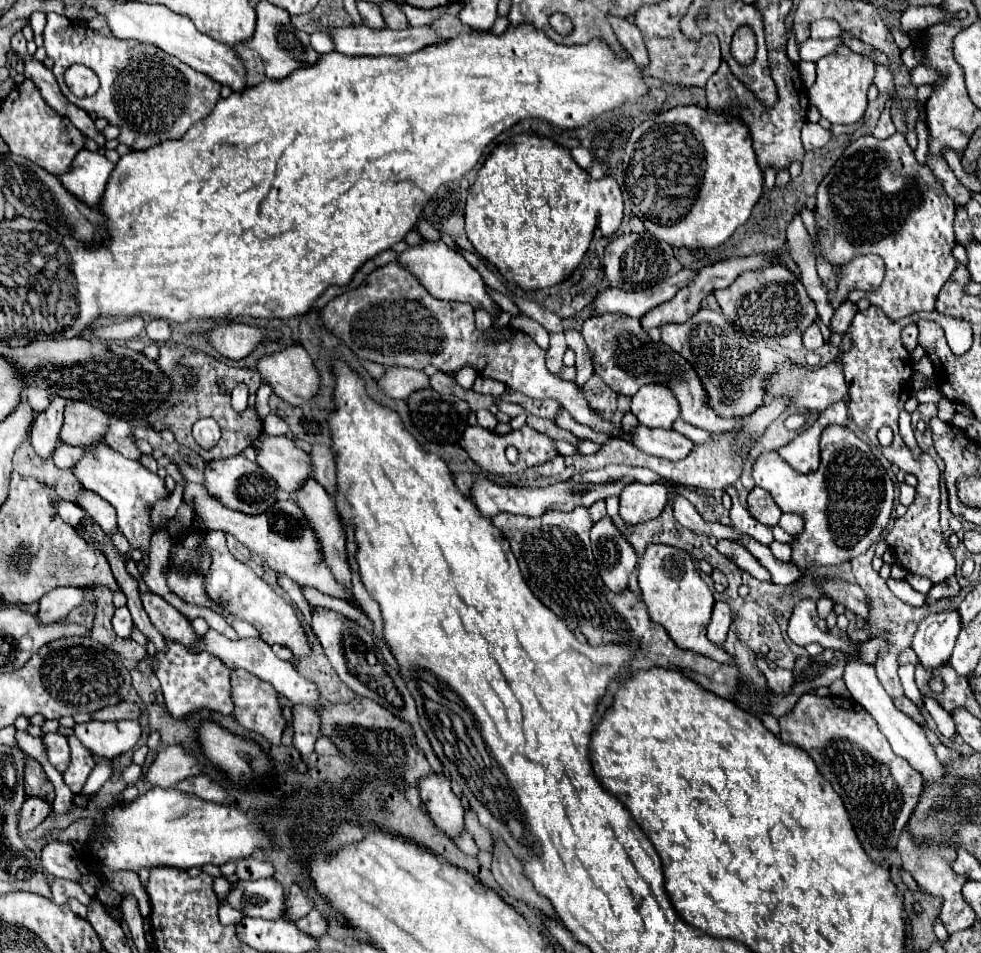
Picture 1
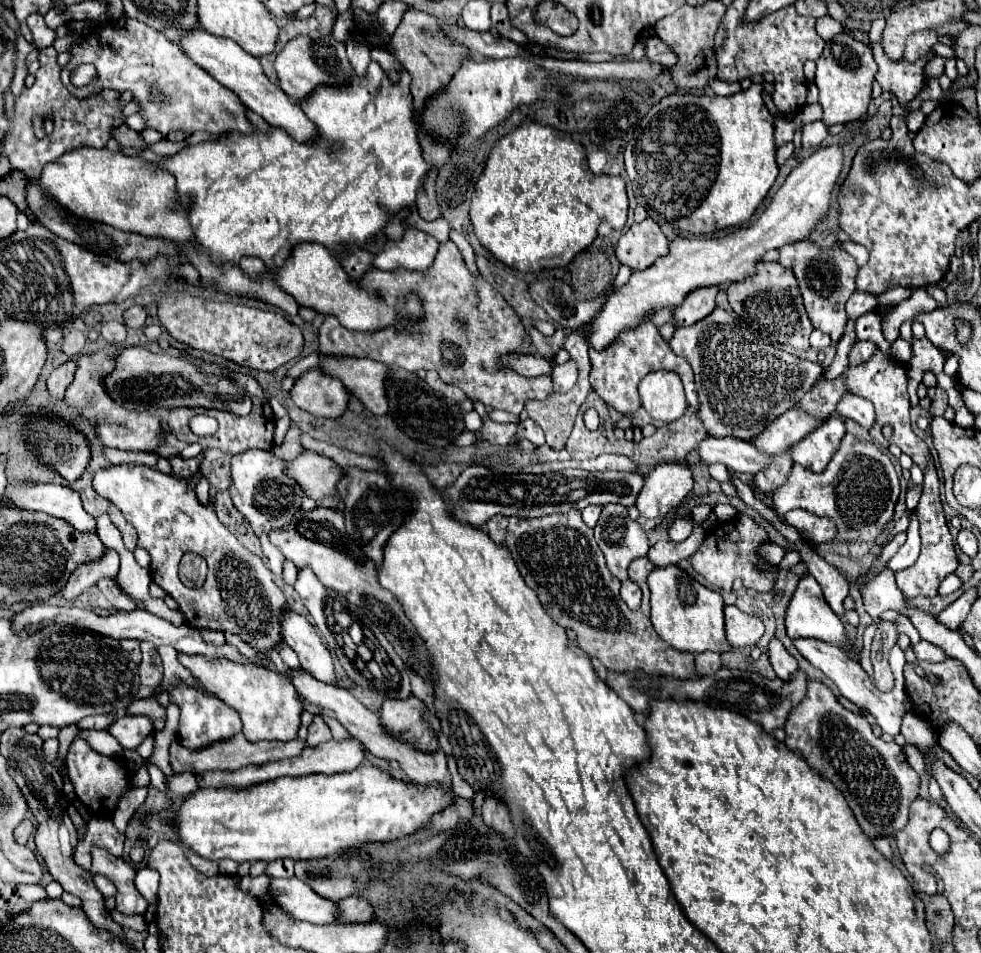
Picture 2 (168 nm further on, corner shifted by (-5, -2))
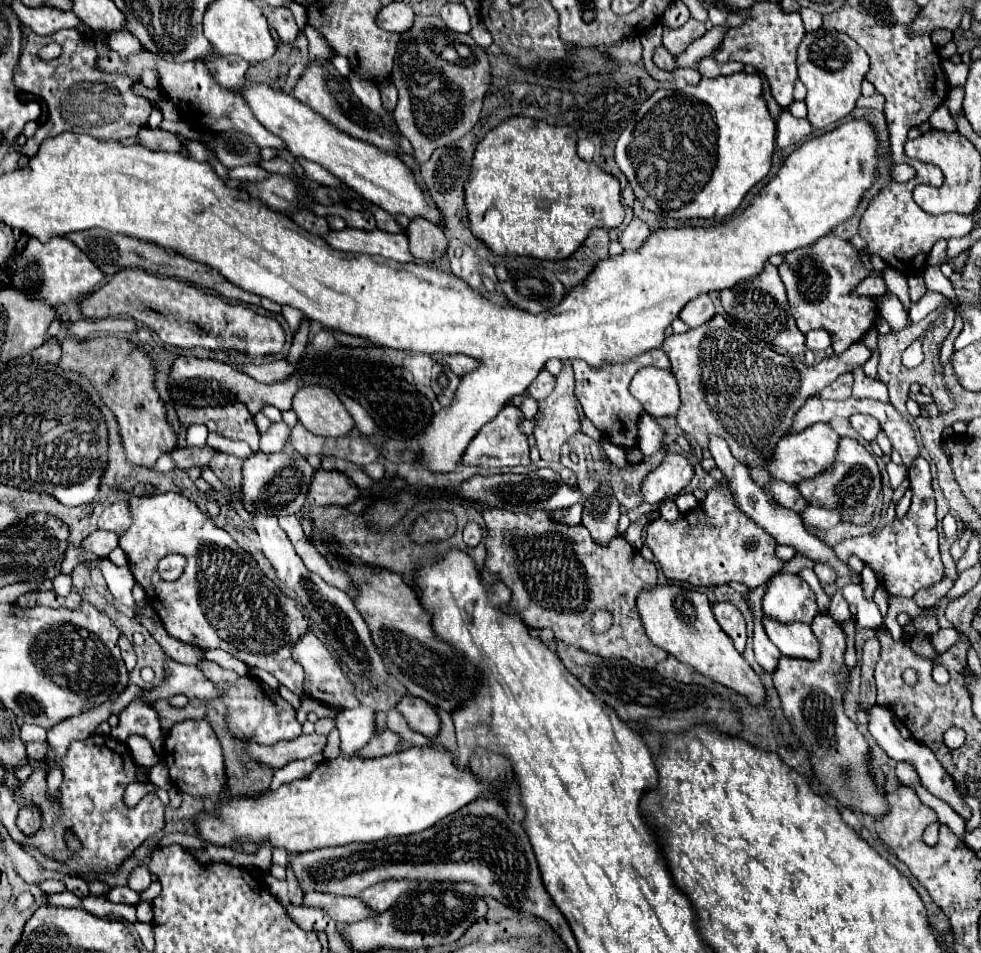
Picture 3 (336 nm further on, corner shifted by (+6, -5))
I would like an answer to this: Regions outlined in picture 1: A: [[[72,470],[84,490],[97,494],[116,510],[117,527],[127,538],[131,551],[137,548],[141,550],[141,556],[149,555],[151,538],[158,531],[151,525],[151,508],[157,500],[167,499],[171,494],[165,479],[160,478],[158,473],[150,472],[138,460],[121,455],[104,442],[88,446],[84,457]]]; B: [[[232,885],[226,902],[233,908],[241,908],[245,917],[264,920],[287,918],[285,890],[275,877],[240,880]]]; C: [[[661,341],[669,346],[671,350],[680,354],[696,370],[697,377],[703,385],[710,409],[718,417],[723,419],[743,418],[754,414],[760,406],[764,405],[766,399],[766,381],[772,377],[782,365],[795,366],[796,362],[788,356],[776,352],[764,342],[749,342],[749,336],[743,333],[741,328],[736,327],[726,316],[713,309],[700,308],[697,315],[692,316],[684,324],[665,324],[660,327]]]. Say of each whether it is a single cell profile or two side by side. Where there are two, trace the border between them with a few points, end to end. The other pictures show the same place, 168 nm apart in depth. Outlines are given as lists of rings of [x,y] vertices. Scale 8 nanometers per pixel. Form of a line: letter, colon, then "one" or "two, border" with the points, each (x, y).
A: one
B: one
C: one

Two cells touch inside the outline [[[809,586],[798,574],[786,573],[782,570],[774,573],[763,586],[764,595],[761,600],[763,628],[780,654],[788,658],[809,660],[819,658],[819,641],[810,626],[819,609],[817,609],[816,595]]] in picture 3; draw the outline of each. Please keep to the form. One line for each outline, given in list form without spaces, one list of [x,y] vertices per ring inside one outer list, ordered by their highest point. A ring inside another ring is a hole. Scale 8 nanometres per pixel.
[[[779,570],[763,586],[763,613],[779,622],[812,623],[819,609],[809,586],[798,574]]]
[[[762,614],[763,628],[768,639],[779,649],[780,654],[788,658],[817,660],[820,645],[811,631],[810,624],[802,622],[779,622],[766,614]]]

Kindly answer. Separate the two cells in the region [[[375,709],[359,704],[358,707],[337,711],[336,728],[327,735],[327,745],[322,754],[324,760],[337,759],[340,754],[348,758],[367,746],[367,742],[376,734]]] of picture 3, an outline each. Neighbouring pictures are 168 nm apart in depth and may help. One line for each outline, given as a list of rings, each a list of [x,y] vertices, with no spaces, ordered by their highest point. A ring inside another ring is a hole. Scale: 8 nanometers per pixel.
[[[362,704],[337,711],[336,727],[343,756],[353,758],[359,749],[367,746],[367,742],[376,734],[377,714],[375,709]]]
[[[336,727],[327,735],[327,745],[325,745],[325,749],[323,750],[322,754],[324,756],[324,760],[330,761],[333,759],[337,759],[337,757],[339,757],[339,755],[341,754],[339,730]]]

